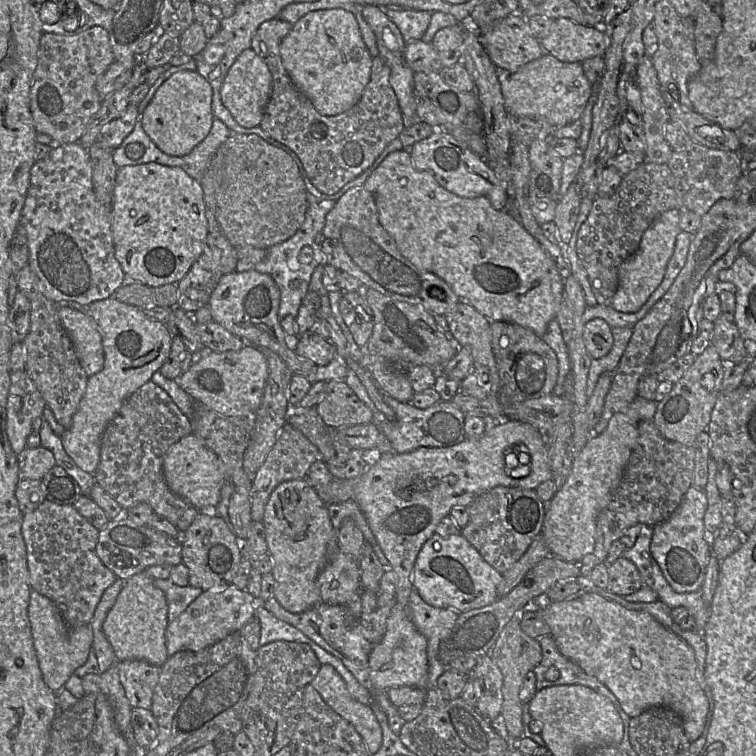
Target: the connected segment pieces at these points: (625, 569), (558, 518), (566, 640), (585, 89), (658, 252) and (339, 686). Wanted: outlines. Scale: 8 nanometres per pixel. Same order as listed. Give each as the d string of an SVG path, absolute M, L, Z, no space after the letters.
M624 557L608 565L608 575L608 591L622 597L633 594L644 586L635 564Z
M637 396L625 410L615 413L604 431L591 437L575 455L566 482L546 504L541 535L550 550L550 556L579 563L593 552L598 515L609 505L620 482L637 443L639 423L654 420L657 404L655 400Z
M583 587L576 595L561 602L550 602L535 612L542 613L559 651L578 664L586 674L604 684L628 716L636 717L652 706L668 707L681 717L690 743L701 736L710 702L696 677L698 665L694 650L683 638L663 627L651 614L626 609L596 592L583 590Z
M545 53L515 72L498 69L505 109L510 116L544 121L554 127L563 127L581 119L593 93L593 85L584 74L582 63L562 62Z
M679 209L663 212L644 232L639 248L619 267L619 285L611 306L619 312L635 313L661 284L667 264L675 249L676 238L681 232Z
M322 664L311 686L336 713L359 733L370 755L382 745L382 729L370 705L355 700L335 668Z

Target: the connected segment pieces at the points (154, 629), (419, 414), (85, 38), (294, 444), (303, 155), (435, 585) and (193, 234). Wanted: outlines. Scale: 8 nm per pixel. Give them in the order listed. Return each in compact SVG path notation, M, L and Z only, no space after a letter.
M145 571L124 580L123 587L103 622L103 633L118 661L143 660L161 667L169 657L165 644L165 632L169 623L166 597L163 591L154 586L153 580Z
M383 393L383 399L395 411L396 419L394 421L386 419L380 424L379 429L396 453L411 452L420 447L449 447L466 439L465 414L451 401L440 400L431 407L420 409L410 402L400 402L387 393Z
M101 26L75 35L43 33L30 88L30 110L37 133L50 136L53 143L78 142L101 107L97 79L114 62L109 31Z
M285 423L277 436L273 448L252 481L250 490L252 521L262 521L270 494L280 483L289 480L306 479L311 465L318 460L322 460L322 456L317 447L302 432Z
M280 18L263 22L251 41L253 51L266 63L272 76L272 91L260 127L288 146L303 164L311 183L332 195L369 168L405 128L397 96L390 83L391 70L381 57L374 57L370 80L360 100L336 116L320 114L294 85L280 56L280 44L293 24Z
M434 533L422 546L412 573L412 586L429 605L468 612L494 603L502 574L489 565L460 533L440 536Z
M155 162L119 168L111 232L115 257L128 280L152 287L177 284L201 255L209 233L200 182L180 167Z

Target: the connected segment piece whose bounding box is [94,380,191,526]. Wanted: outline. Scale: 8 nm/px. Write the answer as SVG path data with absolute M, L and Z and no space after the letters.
M149 380L125 400L106 427L100 441L100 462L94 473L96 483L123 509L147 503L154 513L176 526L188 503L167 486L162 463L169 448L189 433L190 420L161 387Z

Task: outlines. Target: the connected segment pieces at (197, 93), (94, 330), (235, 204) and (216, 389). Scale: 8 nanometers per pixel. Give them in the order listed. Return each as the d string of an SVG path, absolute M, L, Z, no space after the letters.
M197 71L176 72L163 82L145 108L142 127L165 154L187 155L209 134L212 127L212 96L212 86Z
M63 304L59 305L59 315L86 374L92 376L100 372L104 367L105 356L97 323L87 314Z
M232 133L210 161L216 180L216 220L232 246L268 249L295 234L308 207L306 185L292 157L256 134Z
M245 344L238 351L216 352L203 347L195 354L189 369L174 381L195 403L224 417L254 418L263 397L268 377L267 359L261 349Z

